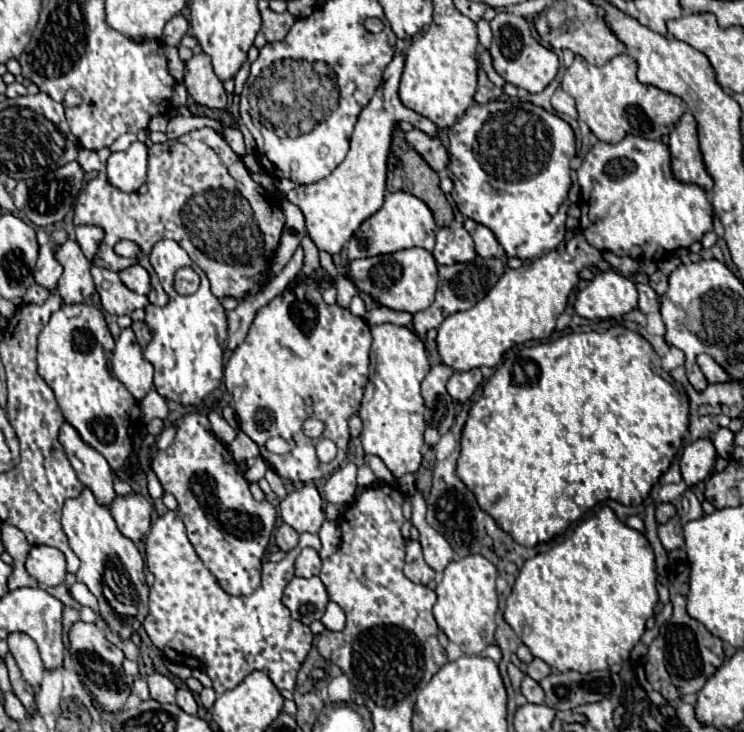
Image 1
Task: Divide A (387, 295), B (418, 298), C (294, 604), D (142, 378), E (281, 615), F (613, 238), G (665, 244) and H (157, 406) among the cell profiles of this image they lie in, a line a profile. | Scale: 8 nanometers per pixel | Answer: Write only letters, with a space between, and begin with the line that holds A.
A B
C
D
E
F G
H

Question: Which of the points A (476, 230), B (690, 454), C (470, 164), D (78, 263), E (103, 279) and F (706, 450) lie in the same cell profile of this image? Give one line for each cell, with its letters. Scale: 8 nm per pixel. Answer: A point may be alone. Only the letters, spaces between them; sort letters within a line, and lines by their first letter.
A
B F
C
D
E

